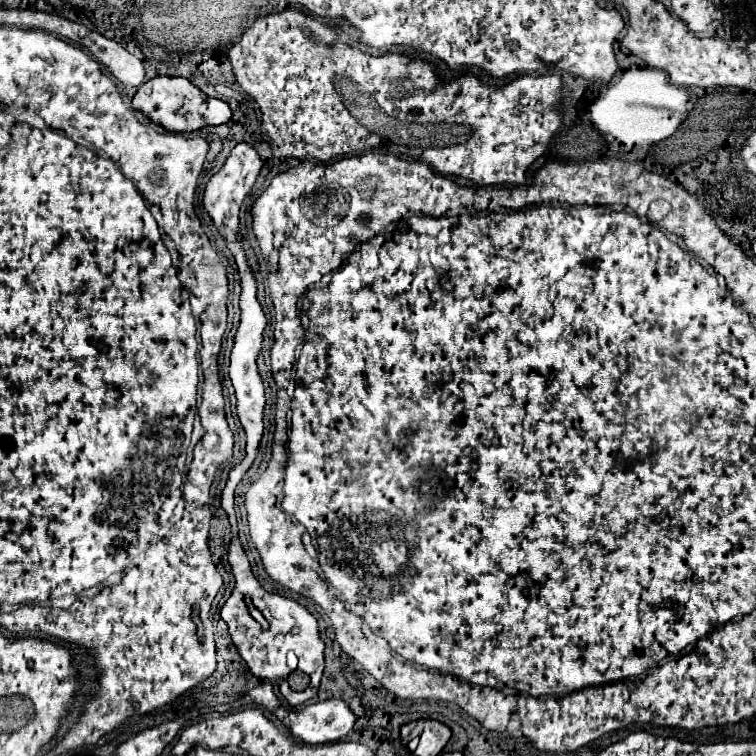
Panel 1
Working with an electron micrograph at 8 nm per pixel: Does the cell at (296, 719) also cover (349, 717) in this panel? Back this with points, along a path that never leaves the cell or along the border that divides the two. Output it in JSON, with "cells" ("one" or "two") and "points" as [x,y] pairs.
{"cells":"one","points":[[310,734]]}

